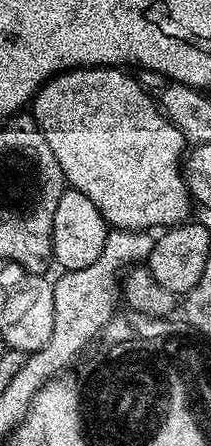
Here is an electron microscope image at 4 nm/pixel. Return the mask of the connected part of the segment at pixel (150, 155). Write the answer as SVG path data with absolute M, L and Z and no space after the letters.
M82 67L80 69L67 69L64 73L57 74L56 77L49 78L41 86L36 97L31 102L31 116L37 122L37 129L47 139L47 147L51 147L55 159L59 159L59 167L63 171L68 188L78 189L95 207L99 207L99 215L103 215L106 225L116 229L161 231L166 227L176 227L188 222L189 205L191 198L189 189L185 185L185 174L183 172L183 158L187 153L187 142L185 136L171 123L169 118L161 112L154 94L141 84L136 76L128 77L126 70L121 67Z

